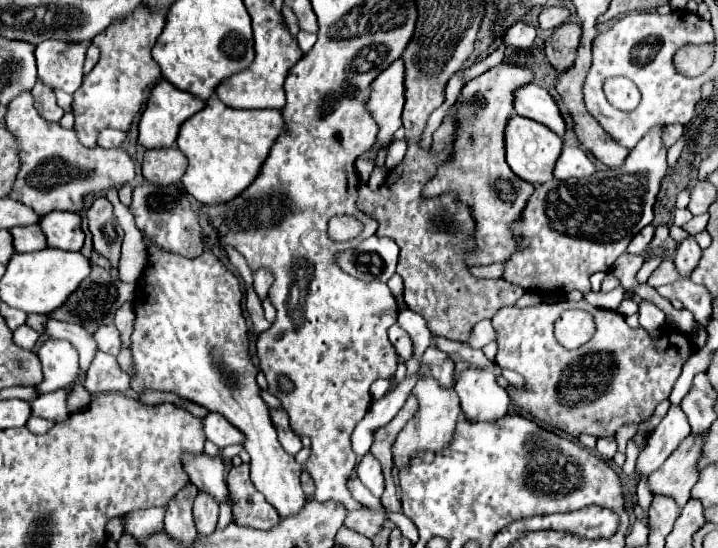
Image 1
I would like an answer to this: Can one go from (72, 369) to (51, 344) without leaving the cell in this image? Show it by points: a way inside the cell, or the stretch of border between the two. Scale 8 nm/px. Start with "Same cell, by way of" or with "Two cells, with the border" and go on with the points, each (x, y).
Same cell, by way of (64, 355)

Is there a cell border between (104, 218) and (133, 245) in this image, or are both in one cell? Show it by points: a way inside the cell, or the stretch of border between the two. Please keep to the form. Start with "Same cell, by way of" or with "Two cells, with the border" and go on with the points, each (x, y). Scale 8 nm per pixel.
Two cells, with the border (104, 194), (112, 203), (116, 219), (123, 227), (125, 233), (121, 246), (119, 265), (115, 268)

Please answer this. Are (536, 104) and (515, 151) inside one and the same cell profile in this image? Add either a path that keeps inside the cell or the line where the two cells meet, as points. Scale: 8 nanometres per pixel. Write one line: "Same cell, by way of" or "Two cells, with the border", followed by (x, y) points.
Two cells, with the border (515, 114), (546, 125), (546, 127), (552, 129), (554, 133), (557, 133), (562, 138)

